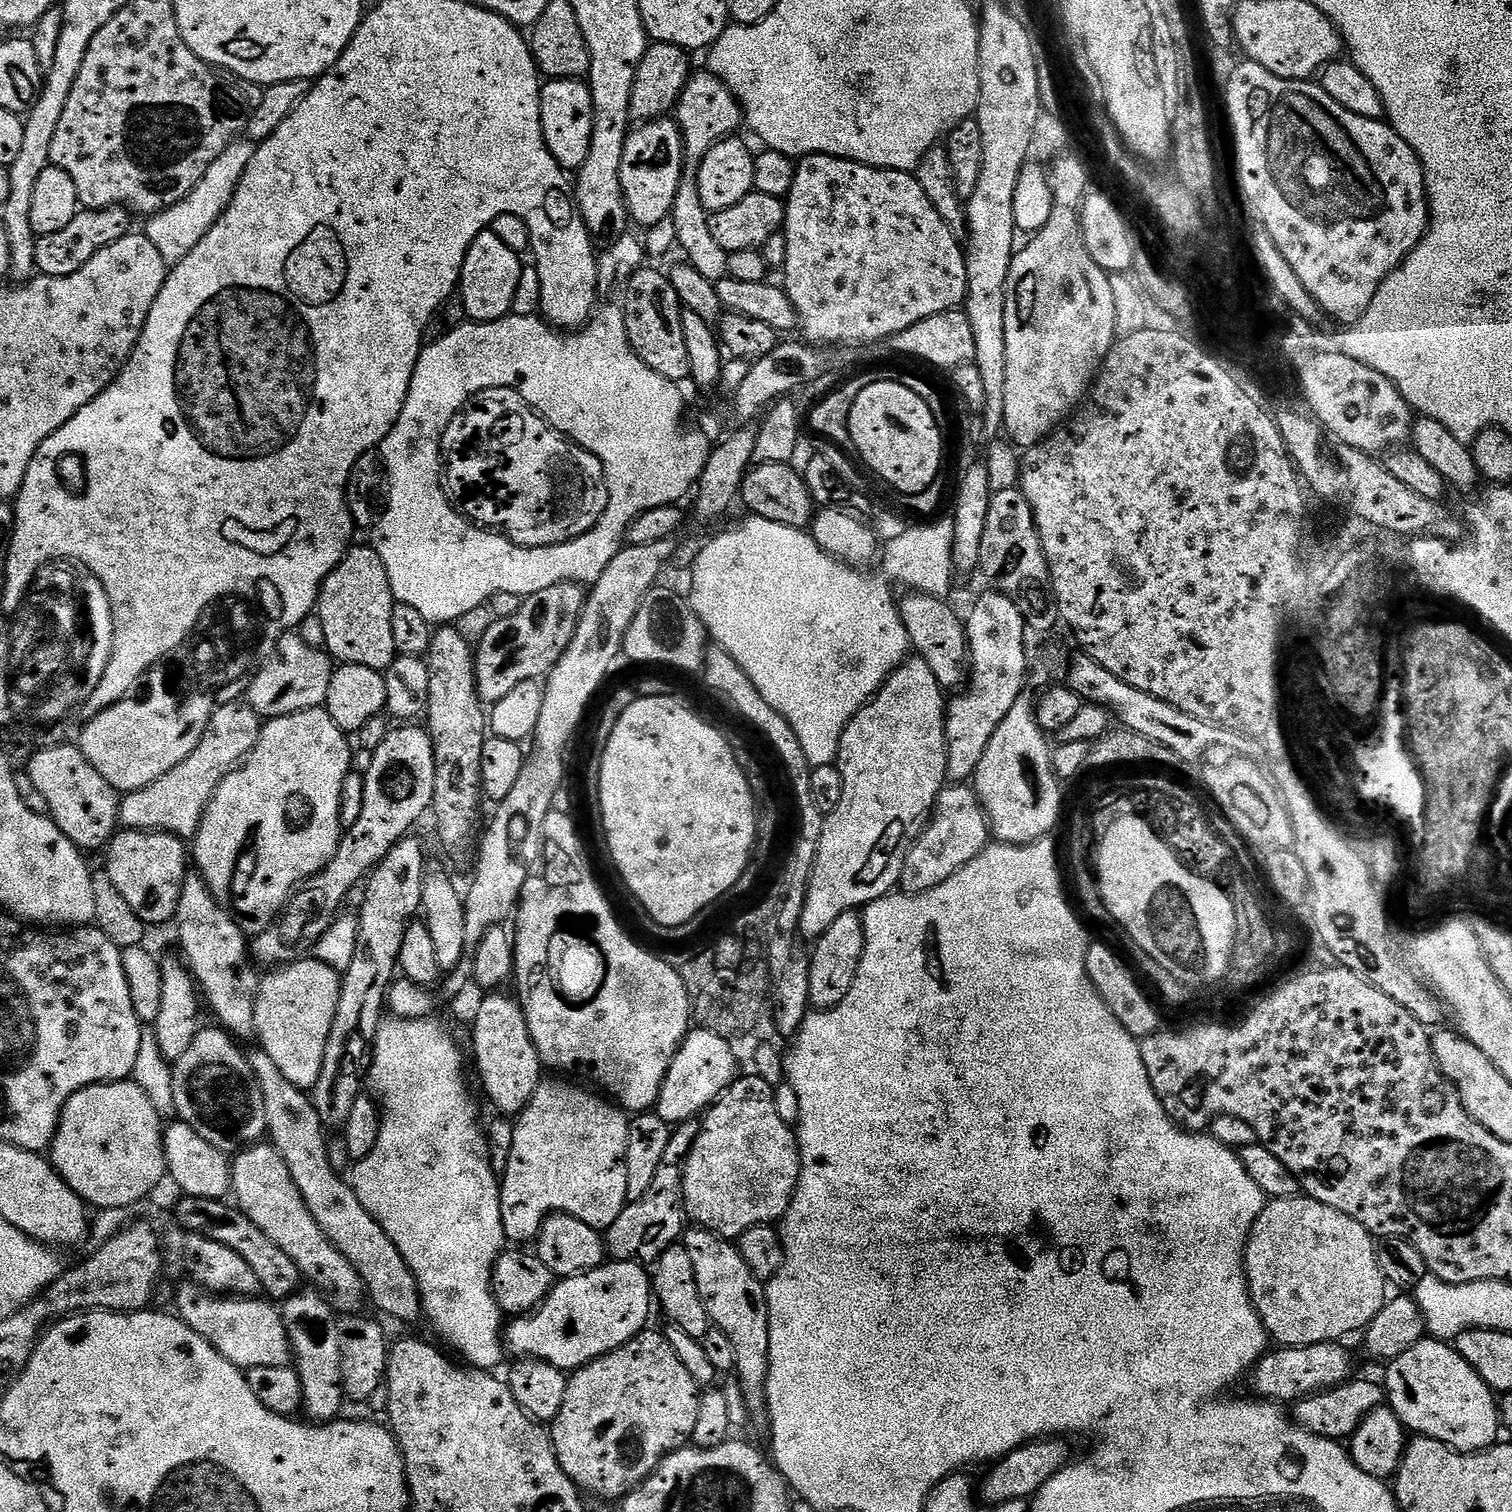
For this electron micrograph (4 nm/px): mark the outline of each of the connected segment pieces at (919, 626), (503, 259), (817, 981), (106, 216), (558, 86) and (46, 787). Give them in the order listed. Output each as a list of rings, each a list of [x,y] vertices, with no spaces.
[[[908,594],[905,600],[899,601],[902,626],[906,626],[906,634],[911,651],[930,666],[934,678],[938,678],[941,688],[959,689],[969,679],[970,664],[968,658],[968,633],[965,621],[951,608],[947,599],[927,594]]]
[[[482,230],[470,246],[460,271],[458,295],[464,303],[464,314],[469,321],[489,324],[509,315],[514,302],[514,290],[518,290],[518,278],[522,267],[521,253],[510,250],[491,230]]]
[[[859,911],[838,914],[834,922],[815,941],[813,952],[808,961],[808,977],[810,978],[810,994],[808,1003],[813,1009],[828,1012],[846,994],[850,994],[850,986],[854,986],[854,978],[858,974],[858,966],[862,962],[862,954],[866,946],[866,930],[864,918]]]
[[[94,208],[91,210],[81,210],[76,213],[74,222],[70,222],[63,230],[58,230],[54,234],[46,234],[39,237],[34,250],[36,259],[36,272],[41,276],[69,276],[74,274],[98,250],[118,242],[123,236],[129,235],[133,217],[129,209],[118,208]]]
[[[548,80],[540,90],[540,117],[544,141],[553,158],[565,170],[580,169],[590,152],[594,130],[594,102],[587,83],[584,80]]]
[[[61,742],[51,748],[33,751],[26,764],[26,773],[42,793],[42,798],[46,798],[47,815],[77,848],[103,849],[112,839],[120,824],[121,793],[112,788],[94,766],[90,766],[79,747],[72,745],[71,748],[67,742]]]

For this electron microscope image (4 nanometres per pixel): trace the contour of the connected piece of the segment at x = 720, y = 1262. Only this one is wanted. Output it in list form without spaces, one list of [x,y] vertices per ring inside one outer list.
[[[692,1226],[685,1231],[682,1243],[686,1254],[690,1254],[690,1263],[694,1265],[694,1282],[698,1282],[698,1294],[702,1294],[709,1321],[720,1328],[722,1334],[726,1334],[726,1338],[730,1338],[730,1343],[734,1345],[734,1379],[740,1383],[744,1404],[754,1419],[767,1421],[770,1318],[768,1299],[764,1293],[765,1285],[758,1278],[754,1278],[750,1266],[746,1266],[735,1243],[725,1240],[717,1232]]]

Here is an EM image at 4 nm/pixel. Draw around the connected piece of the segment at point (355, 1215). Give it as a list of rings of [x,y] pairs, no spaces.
[[[253,1046],[252,1049],[247,1049],[246,1055],[248,1064],[256,1075],[258,1086],[262,1090],[262,1102],[266,1102],[267,1139],[272,1147],[278,1150],[278,1154],[282,1154],[282,1162],[286,1162],[286,1166],[290,1170],[290,1178],[294,1178],[294,1186],[298,1186],[298,1194],[302,1194],[302,1198],[306,1202],[310,1214],[314,1214],[322,1234],[326,1234],[326,1238],[330,1238],[332,1245],[348,1259],[350,1266],[354,1266],[354,1270],[358,1270],[370,1304],[373,1304],[378,1311],[393,1316],[396,1320],[417,1319],[419,1321],[422,1316],[420,1286],[417,1284],[406,1258],[402,1258],[398,1246],[394,1246],[394,1242],[390,1242],[386,1230],[382,1230],[382,1226],[378,1226],[378,1222],[374,1222],[372,1215],[364,1209],[362,1202],[358,1202],[358,1194],[352,1189],[351,1183],[339,1171],[332,1168],[327,1153],[329,1137],[326,1135],[324,1124],[318,1118],[318,1110],[314,1110],[311,1095],[305,1089],[294,1086],[294,1082],[289,1082],[278,1070],[278,1065],[270,1059],[270,1054],[266,1054],[263,1048]]]

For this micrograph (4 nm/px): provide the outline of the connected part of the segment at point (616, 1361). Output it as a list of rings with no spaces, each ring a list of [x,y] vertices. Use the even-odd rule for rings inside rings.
[[[652,1331],[639,1332],[634,1339],[626,1342],[622,1347],[616,1348],[605,1356],[599,1356],[598,1359],[591,1360],[588,1364],[583,1364],[581,1368],[577,1368],[575,1372],[568,1376],[566,1398],[562,1398],[562,1410],[558,1410],[555,1420],[551,1421],[550,1435],[562,1470],[575,1482],[577,1489],[581,1493],[587,1494],[589,1492],[590,1495],[601,1496],[604,1500],[617,1499],[616,1501],[619,1501],[627,1496],[628,1493],[633,1492],[671,1452],[676,1452],[679,1448],[685,1447],[692,1439],[695,1422],[698,1419],[698,1408],[702,1393],[701,1385],[696,1384],[694,1378],[690,1378],[690,1374],[686,1371],[686,1366],[682,1366],[678,1354],[674,1354],[674,1346],[670,1346],[667,1335],[663,1331]]]

